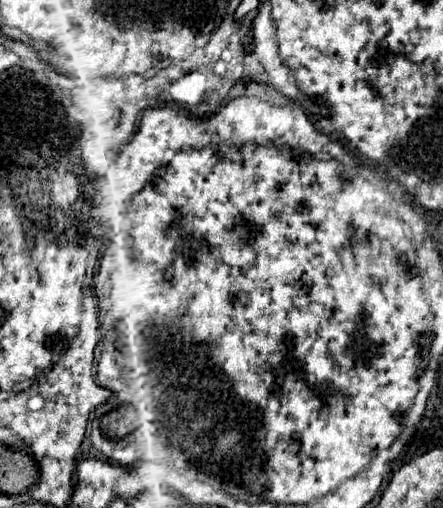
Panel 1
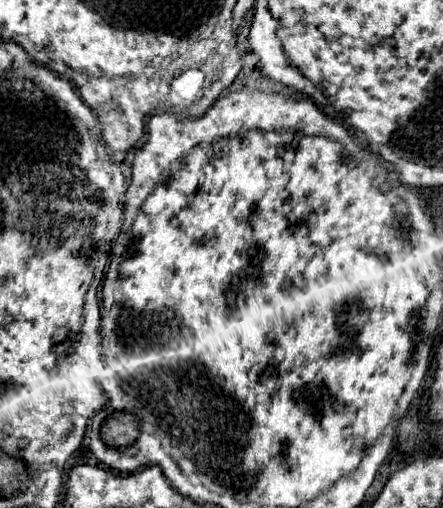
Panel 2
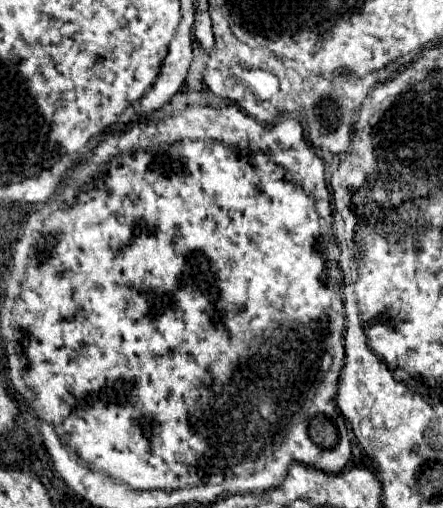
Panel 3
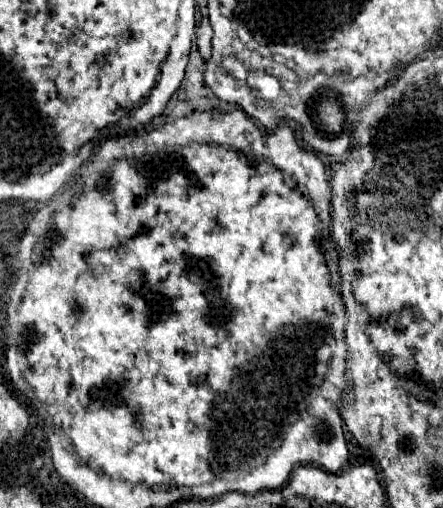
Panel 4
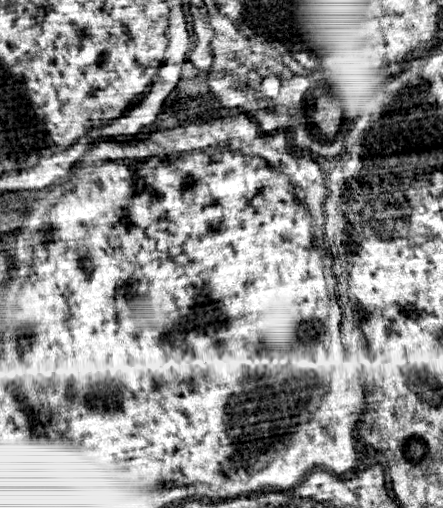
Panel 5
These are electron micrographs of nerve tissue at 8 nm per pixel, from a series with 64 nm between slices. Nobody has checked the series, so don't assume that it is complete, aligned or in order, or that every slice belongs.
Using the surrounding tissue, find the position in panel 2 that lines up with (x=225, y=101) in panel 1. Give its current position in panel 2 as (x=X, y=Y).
(x=227, y=91)

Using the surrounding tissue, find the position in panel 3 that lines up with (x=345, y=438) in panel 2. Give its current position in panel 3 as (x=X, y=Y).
(x=86, y=428)

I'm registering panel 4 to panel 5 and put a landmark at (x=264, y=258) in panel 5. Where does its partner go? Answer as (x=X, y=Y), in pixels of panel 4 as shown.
(x=269, y=262)

